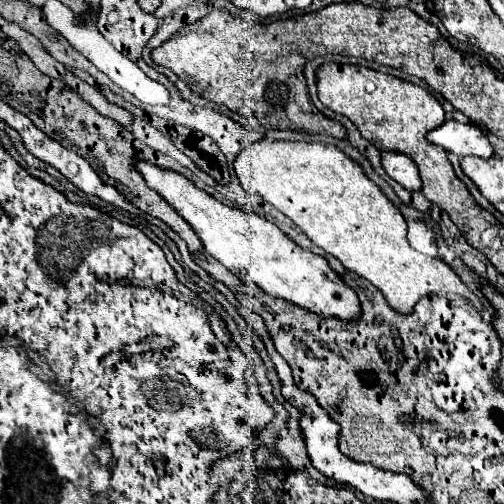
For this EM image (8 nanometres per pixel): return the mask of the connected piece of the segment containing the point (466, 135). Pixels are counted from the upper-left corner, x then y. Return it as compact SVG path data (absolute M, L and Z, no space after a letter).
M456 119L444 121L440 127L432 129L428 133L428 141L444 147L446 151L450 151L458 157L476 155L476 157L488 159L494 155L494 149L490 145L486 133L482 133L472 123L460 123Z

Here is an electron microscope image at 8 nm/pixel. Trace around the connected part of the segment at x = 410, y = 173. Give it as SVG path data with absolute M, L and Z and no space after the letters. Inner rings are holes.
M382 151L382 167L404 189L418 191L422 187L422 179L420 179L418 169L410 157L396 153L396 151Z

